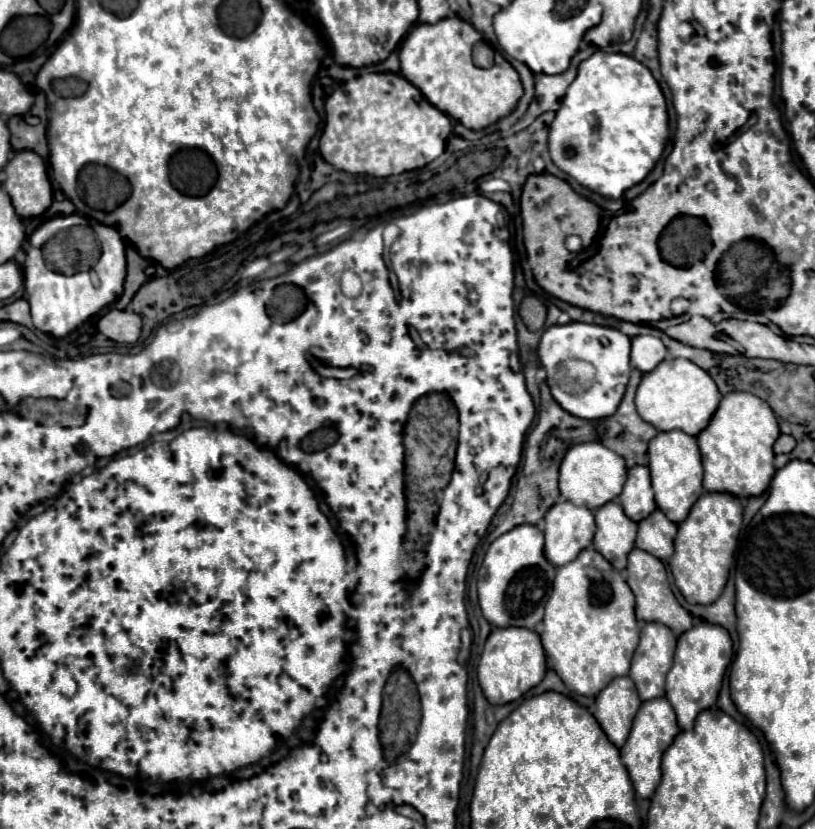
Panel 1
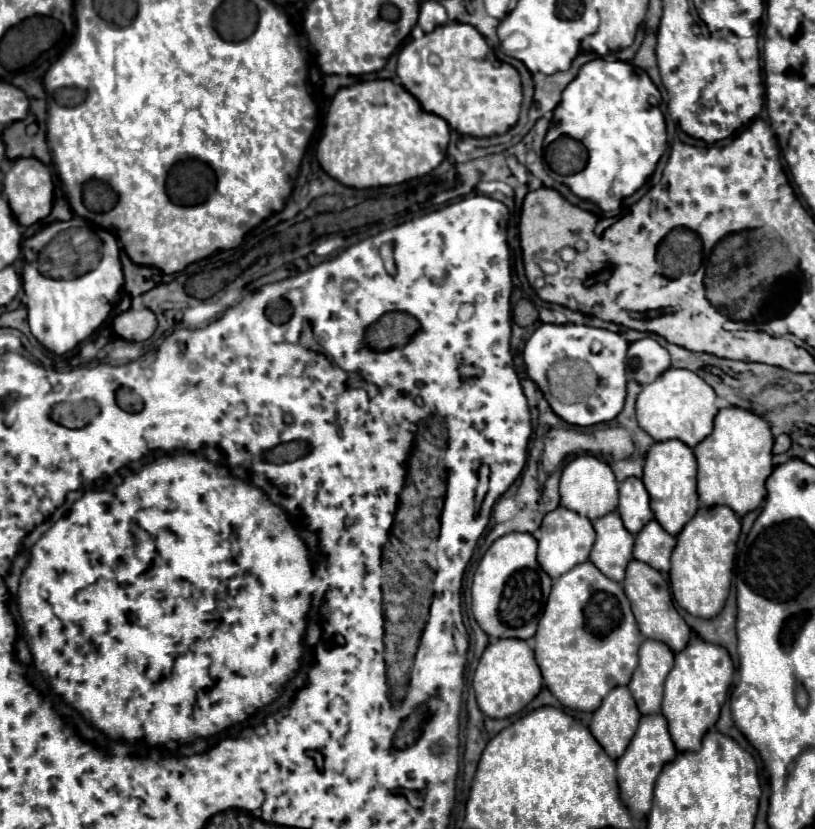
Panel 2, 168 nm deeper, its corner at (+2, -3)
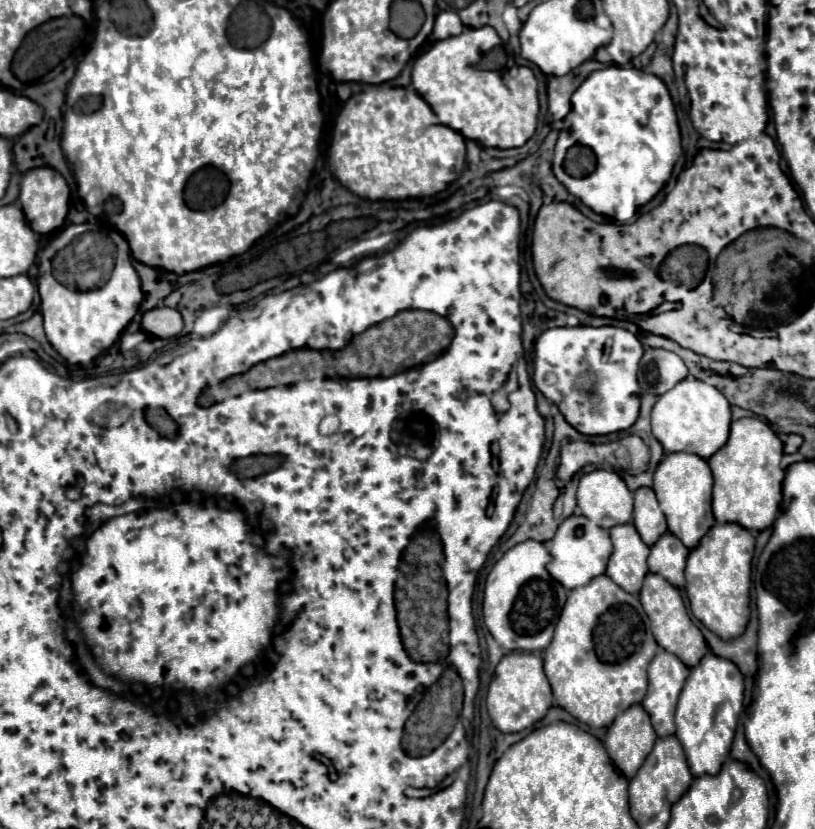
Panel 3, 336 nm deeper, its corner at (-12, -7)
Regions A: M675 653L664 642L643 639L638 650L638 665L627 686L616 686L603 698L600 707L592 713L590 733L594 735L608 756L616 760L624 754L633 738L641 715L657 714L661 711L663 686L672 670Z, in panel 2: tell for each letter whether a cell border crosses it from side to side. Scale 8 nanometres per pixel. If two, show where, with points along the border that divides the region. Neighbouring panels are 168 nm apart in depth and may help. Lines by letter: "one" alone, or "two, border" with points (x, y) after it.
A: two, border (627, 686), (634, 700), (641, 714)

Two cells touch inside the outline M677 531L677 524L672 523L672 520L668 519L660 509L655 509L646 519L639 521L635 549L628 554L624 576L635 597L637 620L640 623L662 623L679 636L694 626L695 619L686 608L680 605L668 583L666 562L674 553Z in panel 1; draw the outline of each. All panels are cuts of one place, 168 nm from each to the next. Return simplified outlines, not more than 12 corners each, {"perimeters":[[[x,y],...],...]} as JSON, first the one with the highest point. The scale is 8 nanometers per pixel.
{"perimeters":[[[660,509],[637,523],[635,548],[666,563],[677,524]],[[635,548],[624,576],[640,623],[679,636],[695,619],[674,597],[666,563]]]}

